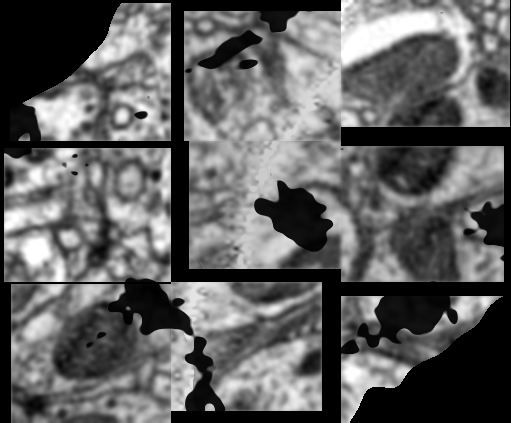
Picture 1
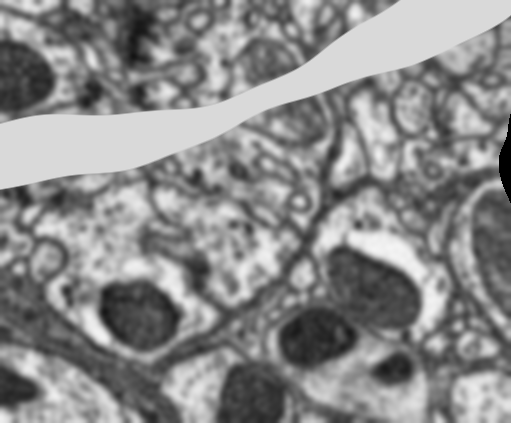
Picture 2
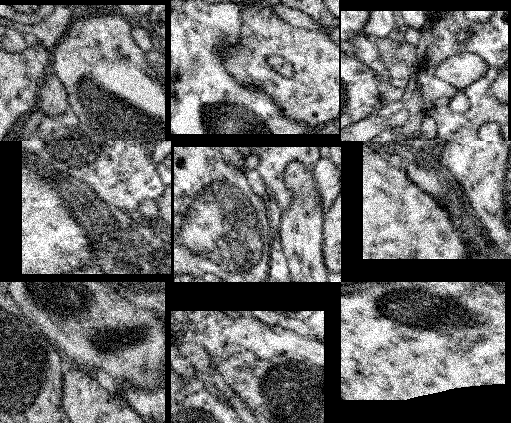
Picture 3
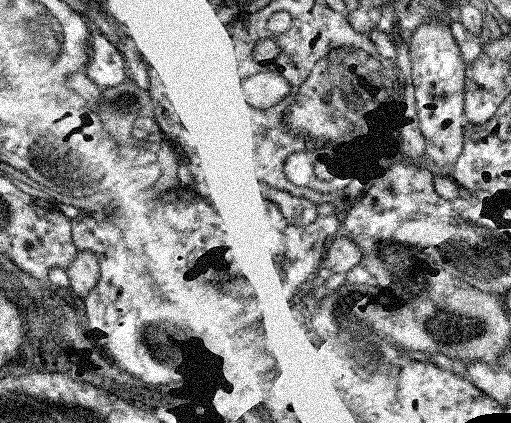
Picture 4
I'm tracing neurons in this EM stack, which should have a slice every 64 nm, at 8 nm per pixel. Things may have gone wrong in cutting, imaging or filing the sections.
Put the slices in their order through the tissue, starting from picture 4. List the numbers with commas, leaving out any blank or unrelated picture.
4, 3, 2, 1

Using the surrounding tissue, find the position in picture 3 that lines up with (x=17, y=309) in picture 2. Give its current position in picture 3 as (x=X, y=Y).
(x=144, y=250)

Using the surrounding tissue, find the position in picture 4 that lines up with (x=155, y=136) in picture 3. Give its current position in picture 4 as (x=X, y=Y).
(x=499, y=249)

